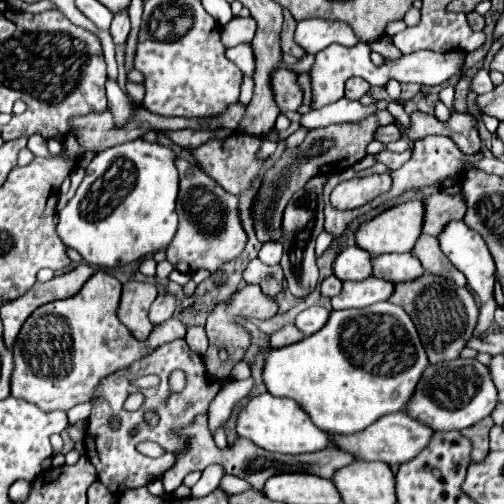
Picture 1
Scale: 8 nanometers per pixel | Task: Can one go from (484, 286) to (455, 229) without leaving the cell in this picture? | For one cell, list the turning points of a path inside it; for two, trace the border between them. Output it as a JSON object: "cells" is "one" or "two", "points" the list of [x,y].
{"cells":"one","points":[[481,287]]}

